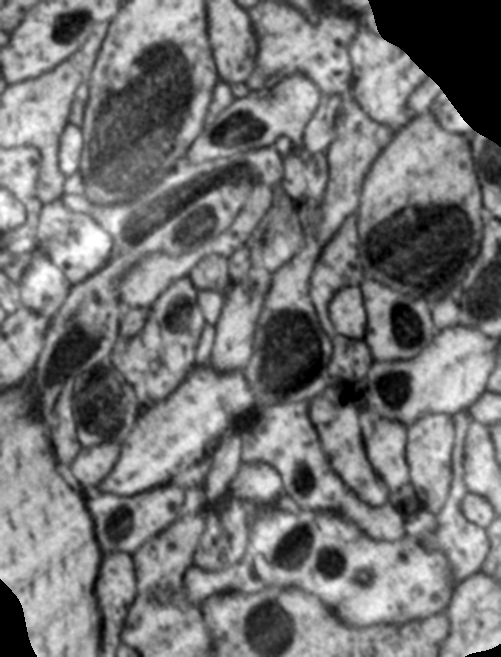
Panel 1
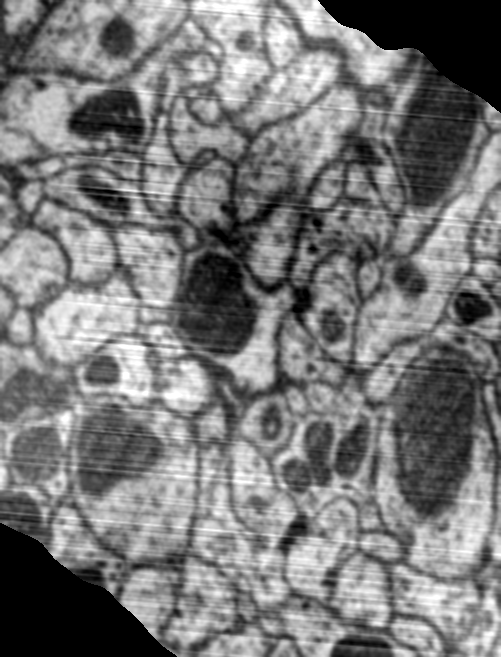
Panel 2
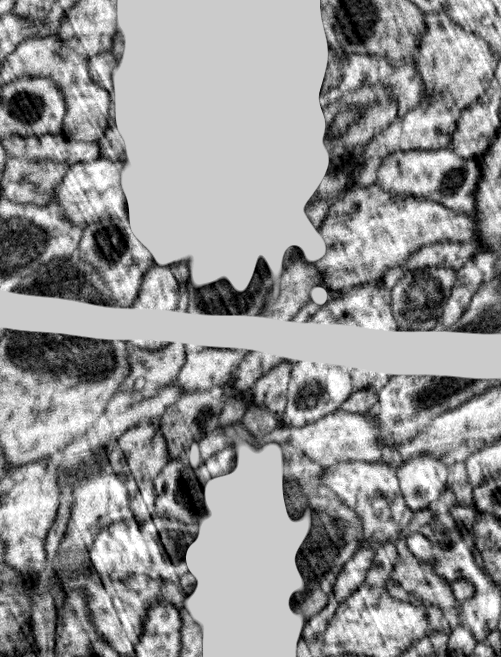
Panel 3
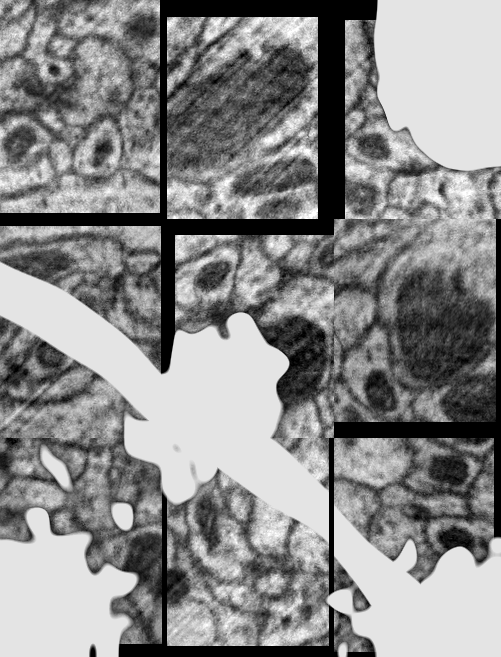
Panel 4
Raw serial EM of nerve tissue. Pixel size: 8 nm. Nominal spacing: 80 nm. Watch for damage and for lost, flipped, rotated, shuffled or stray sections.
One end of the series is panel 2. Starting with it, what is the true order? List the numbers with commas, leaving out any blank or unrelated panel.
2, 4, 3, 1

